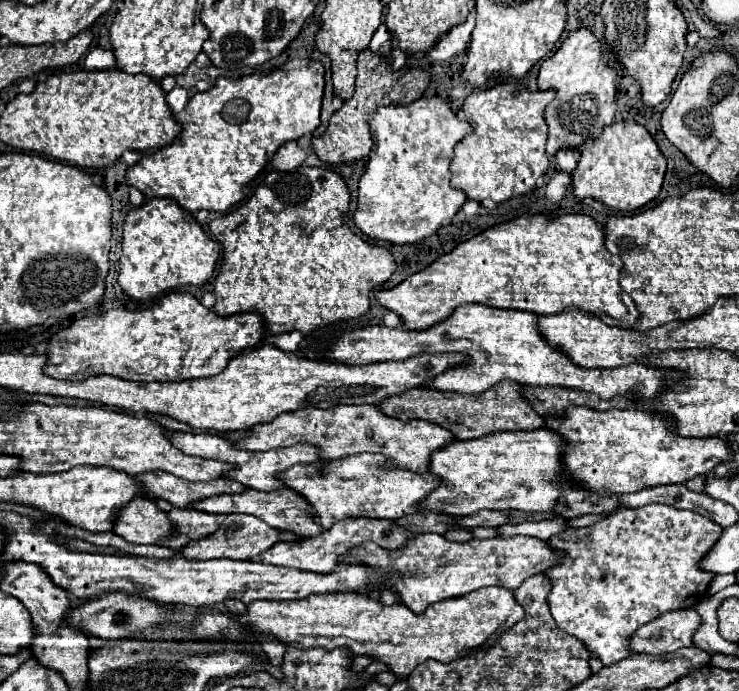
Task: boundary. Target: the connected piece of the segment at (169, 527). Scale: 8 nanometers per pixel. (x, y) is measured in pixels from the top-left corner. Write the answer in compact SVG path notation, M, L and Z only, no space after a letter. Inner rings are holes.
M136 498L126 508L122 508L122 512L118 514L116 524L114 524L114 532L118 536L122 536L124 540L134 542L134 544L158 544L160 540L168 540L172 536L174 524L170 524L170 518L168 518L166 512L158 510L154 500L150 500L150 498Z

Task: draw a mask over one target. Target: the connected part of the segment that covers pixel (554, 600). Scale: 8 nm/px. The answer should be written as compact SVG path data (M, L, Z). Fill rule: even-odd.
M648 504L642 508L620 508L616 514L596 522L588 528L570 528L550 538L550 544L558 550L566 550L562 564L546 570L552 580L552 592L548 594L550 612L564 632L582 640L586 648L604 664L612 666L632 656L632 634L650 620L670 610L684 610L696 606L714 574L700 568L702 558L722 536L722 526L698 516L698 512L670 508L666 504Z

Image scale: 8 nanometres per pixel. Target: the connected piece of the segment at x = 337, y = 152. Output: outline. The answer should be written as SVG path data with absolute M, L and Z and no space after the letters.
M362 50L358 54L358 76L356 76L356 92L354 96L344 102L344 106L332 114L326 132L320 138L312 140L312 150L316 156L326 162L326 164L348 164L348 162L358 162L366 160L370 150L372 150L372 138L370 138L370 128L368 128L368 116L380 108L380 106L406 106L418 98L422 98L424 90L430 84L430 74L420 68L406 68L406 70L392 70L392 66L382 60L382 56L376 56L370 50Z

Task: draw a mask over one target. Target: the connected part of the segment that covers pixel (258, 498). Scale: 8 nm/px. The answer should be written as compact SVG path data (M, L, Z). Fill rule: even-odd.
M290 488L280 490L280 492L248 490L248 492L242 492L242 494L210 496L208 500L196 502L194 508L196 510L202 510L202 512L214 512L214 514L232 514L232 512L252 514L252 516L264 520L272 528L286 530L286 532L294 532L296 536L302 536L302 538L318 536L322 532L322 526L318 524L318 516L314 516L314 508L310 508L310 502L308 500L302 500L302 496L298 496L298 492L290 492Z

